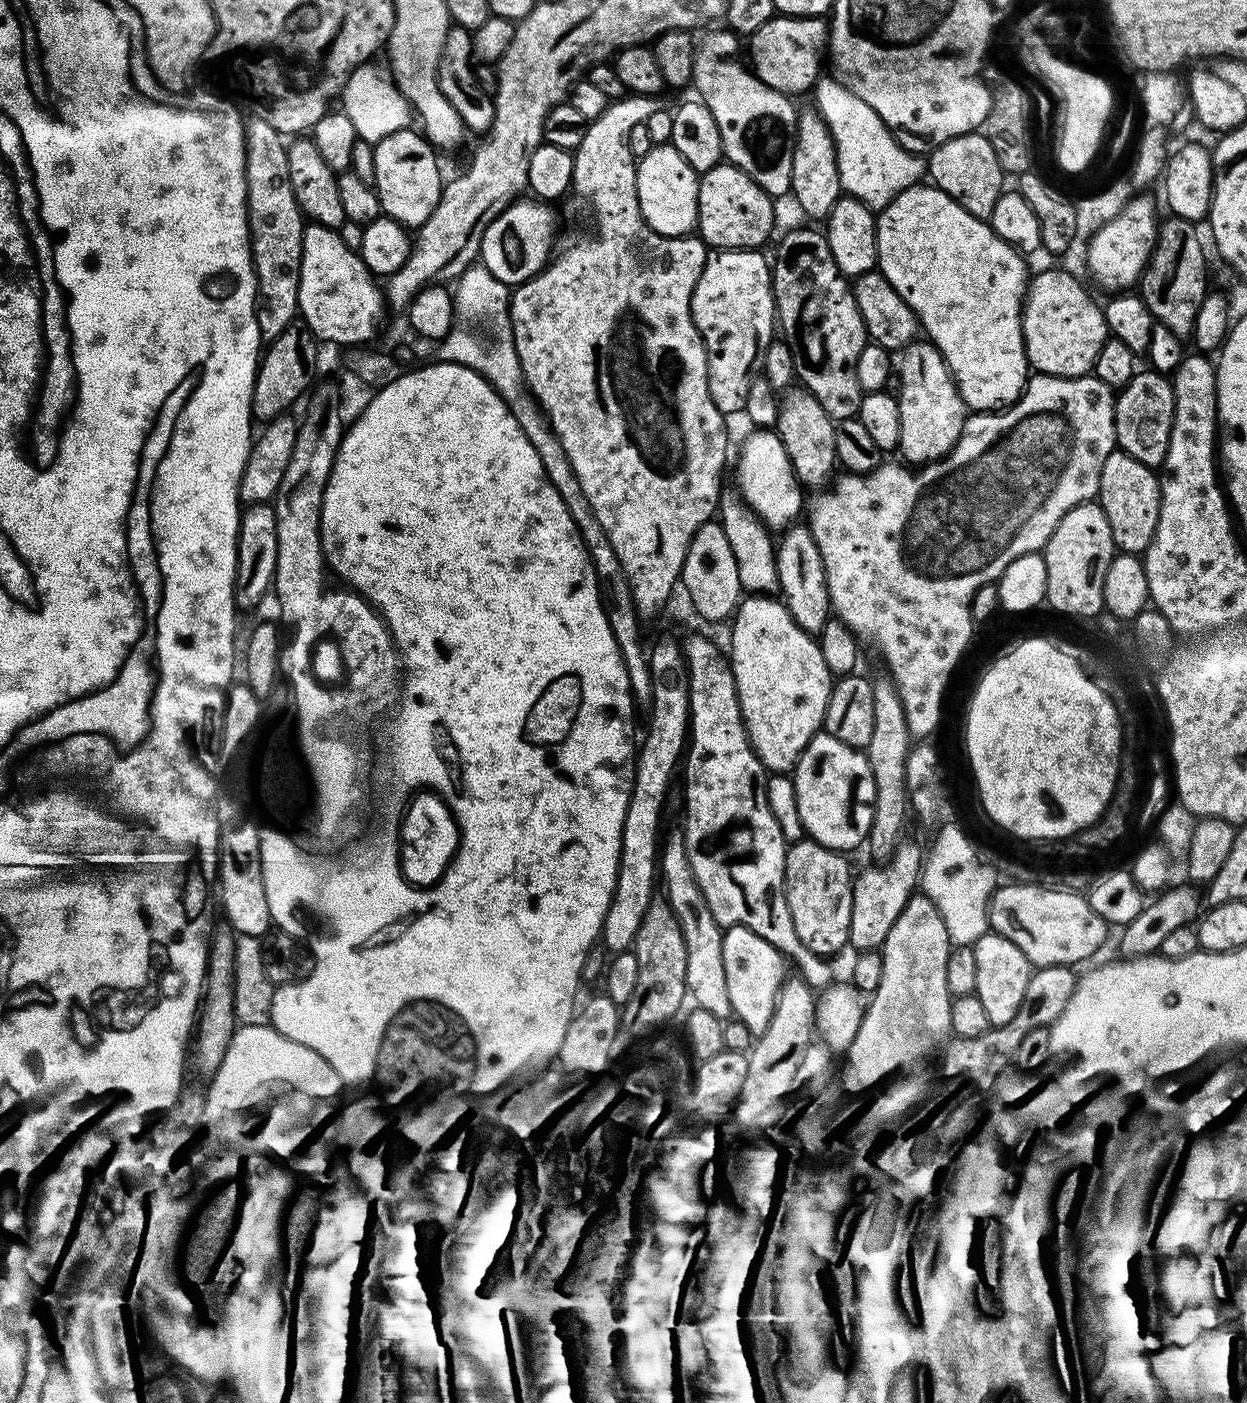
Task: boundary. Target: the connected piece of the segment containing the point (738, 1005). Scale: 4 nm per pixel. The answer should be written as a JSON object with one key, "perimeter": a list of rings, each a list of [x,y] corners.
{"perimeter":[[[734,926],[724,932],[722,962],[735,1019],[742,1021],[753,1033],[764,1032],[776,1005],[776,995],[786,979],[786,957],[770,942],[766,942],[766,938],[754,934],[754,930]]]}

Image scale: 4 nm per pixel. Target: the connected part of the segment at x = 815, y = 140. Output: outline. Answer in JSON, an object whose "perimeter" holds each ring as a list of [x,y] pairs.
{"perimeter":[[[801,111],[794,125],[792,145],[792,190],[796,204],[808,216],[827,217],[832,207],[842,199],[840,172],[836,168],[836,144],[819,111]]]}

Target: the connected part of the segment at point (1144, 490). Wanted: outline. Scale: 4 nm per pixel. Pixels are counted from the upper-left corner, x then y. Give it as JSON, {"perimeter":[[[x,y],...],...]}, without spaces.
{"perimeter":[[[1122,451],[1113,452],[1110,458],[1106,458],[1104,469],[1100,475],[1100,490],[1098,502],[1104,508],[1106,518],[1110,518],[1110,528],[1114,530],[1116,547],[1124,554],[1144,554],[1156,537],[1160,522],[1160,503],[1162,501],[1162,484],[1157,473],[1148,468],[1142,462],[1130,458]]]}

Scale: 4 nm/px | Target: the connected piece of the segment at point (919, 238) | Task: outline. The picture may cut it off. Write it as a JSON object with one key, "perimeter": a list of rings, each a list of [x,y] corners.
{"perimeter":[[[913,186],[901,192],[887,208],[876,216],[876,263],[888,285],[904,297],[904,301],[915,312],[917,321],[928,331],[930,339],[936,343],[935,351],[943,356],[948,371],[958,381],[960,395],[964,397],[964,403],[969,409],[972,408],[996,408],[1011,406],[1024,395],[1024,389],[1030,383],[1030,365],[1028,355],[1024,349],[1024,331],[1020,325],[1026,285],[1030,280],[1030,272],[1024,269],[1025,257],[1012,245],[1006,243],[992,228],[991,223],[985,222],[981,217],[970,214],[956,200],[935,186]]]}

